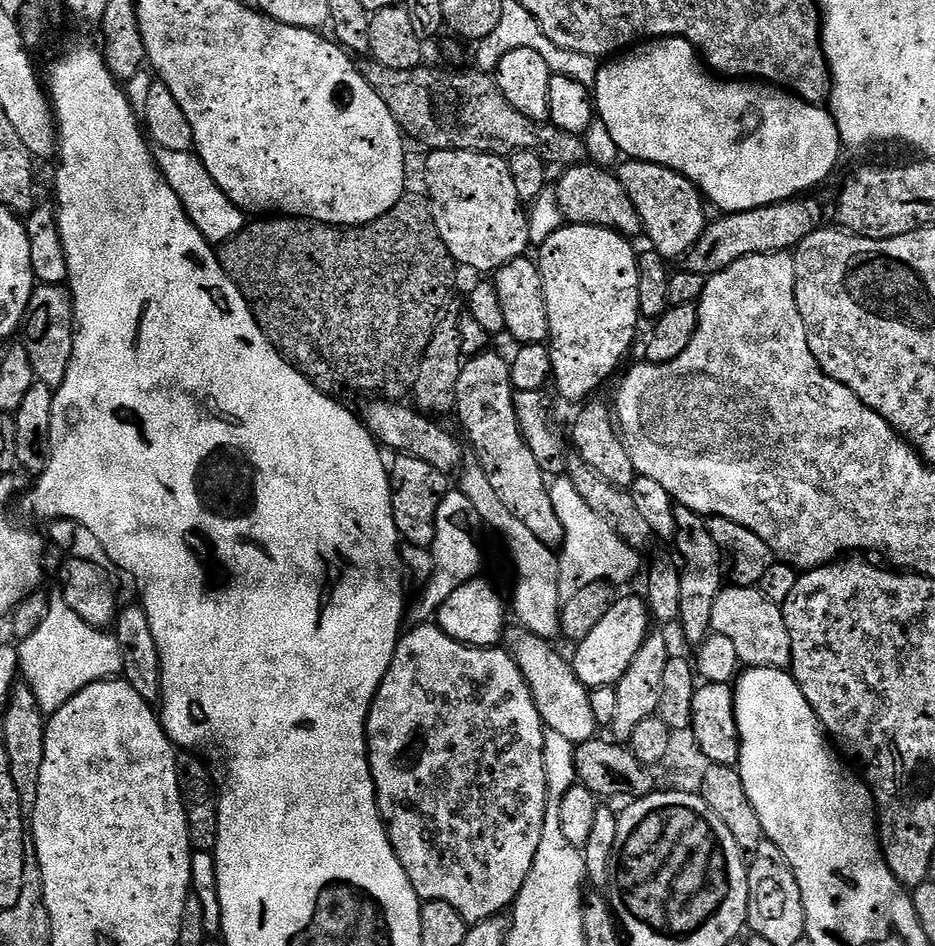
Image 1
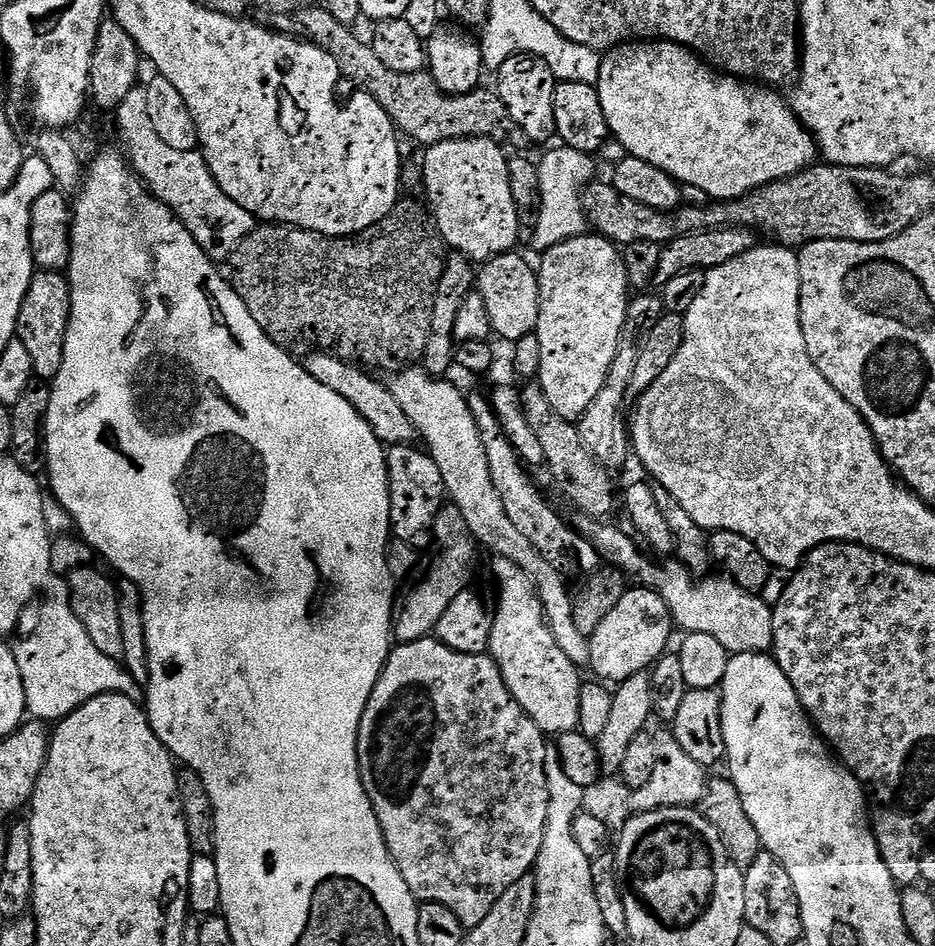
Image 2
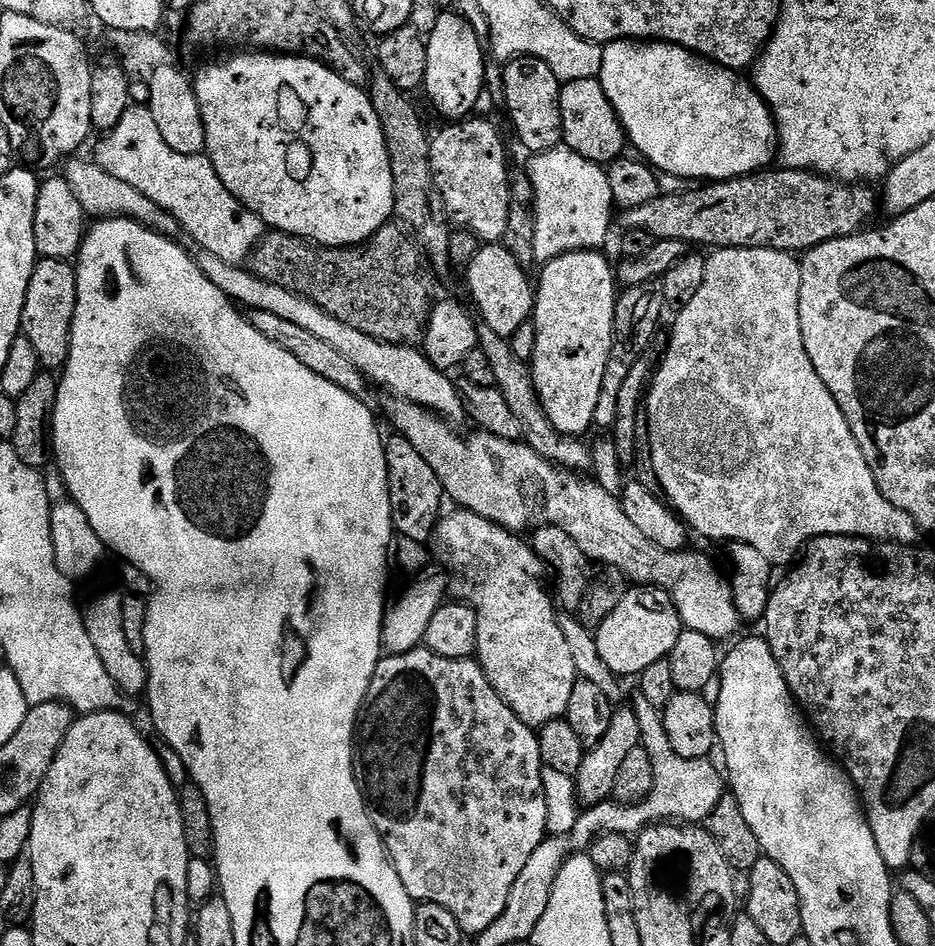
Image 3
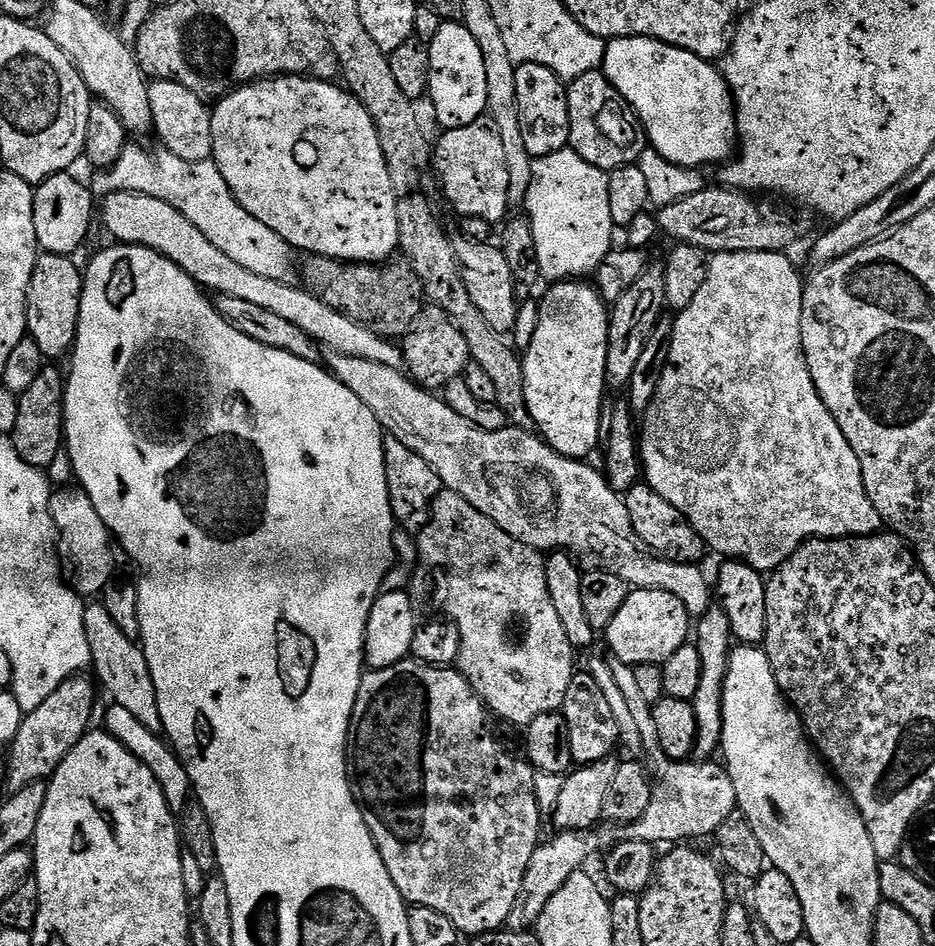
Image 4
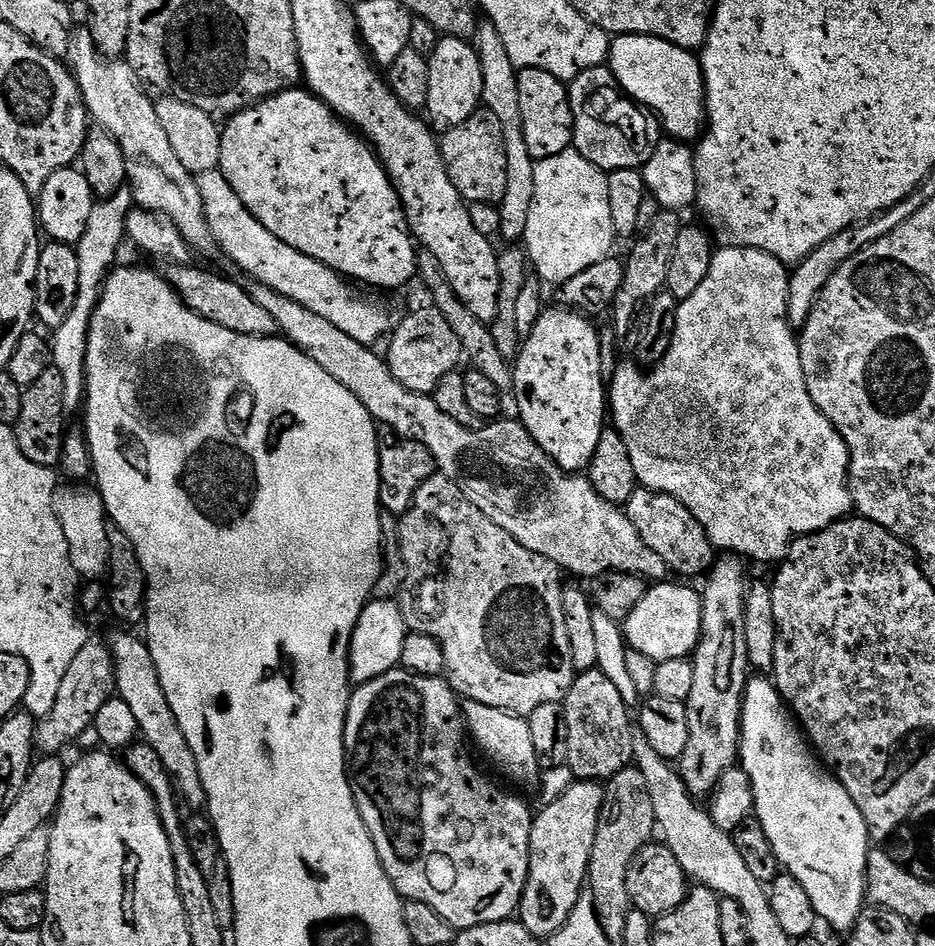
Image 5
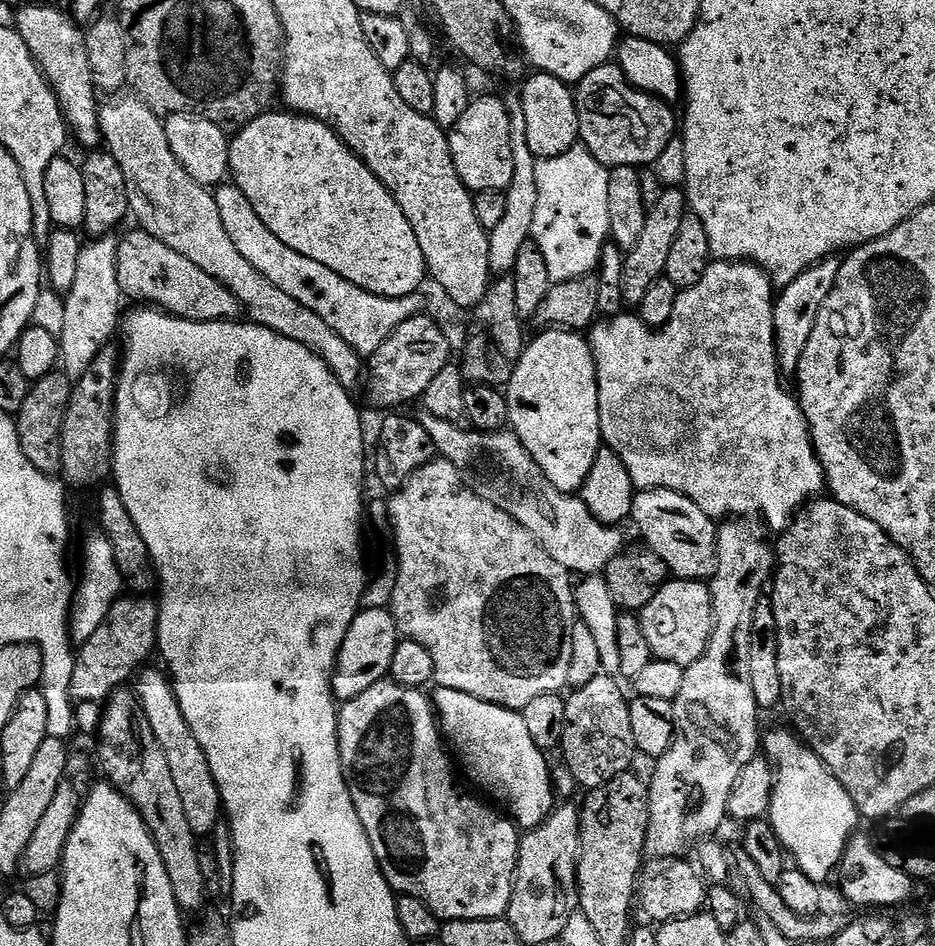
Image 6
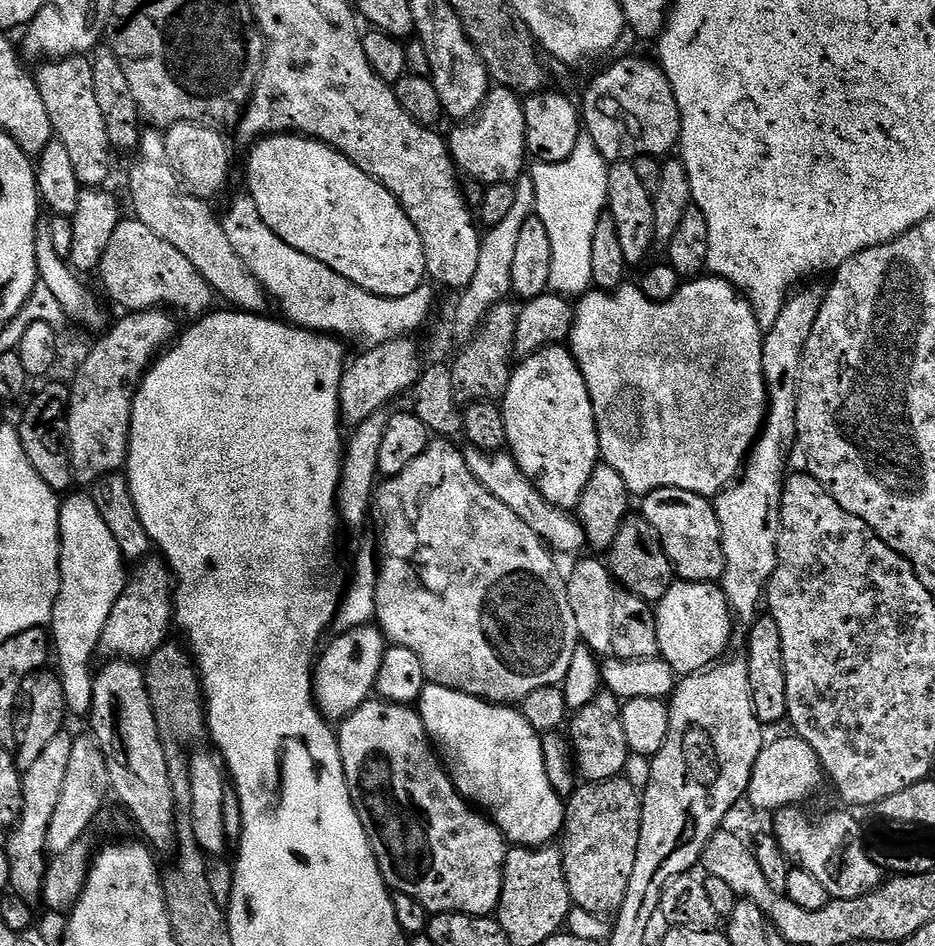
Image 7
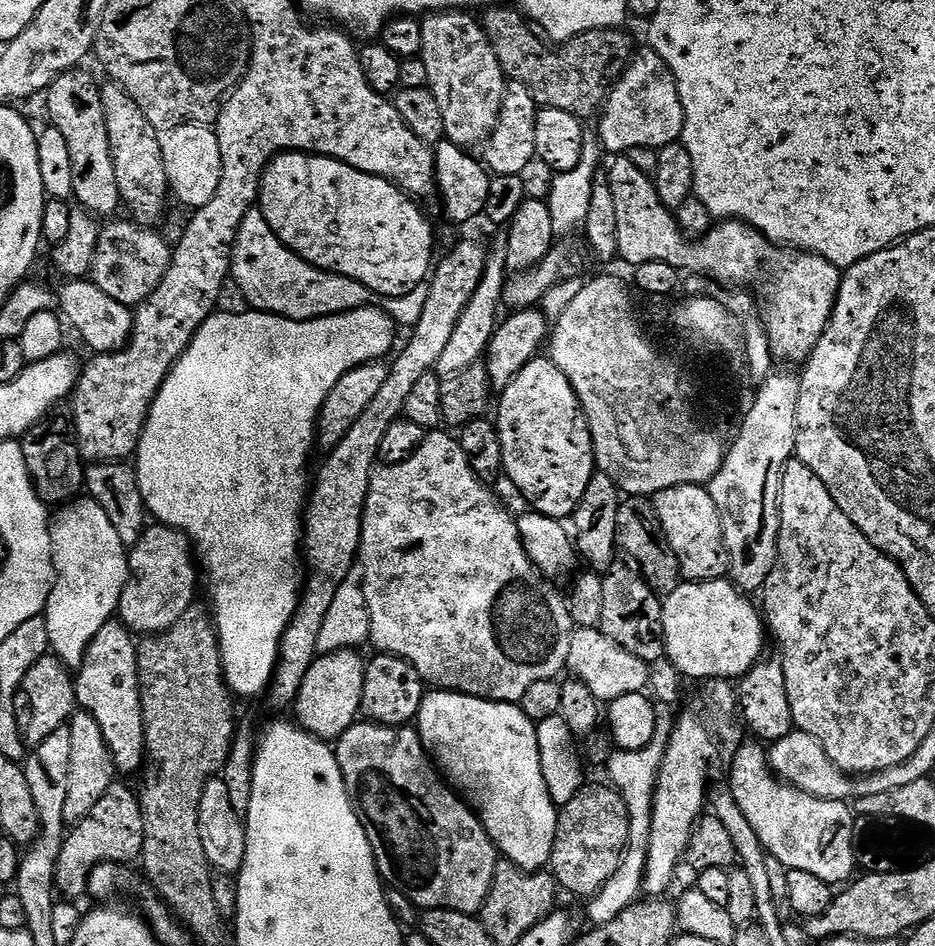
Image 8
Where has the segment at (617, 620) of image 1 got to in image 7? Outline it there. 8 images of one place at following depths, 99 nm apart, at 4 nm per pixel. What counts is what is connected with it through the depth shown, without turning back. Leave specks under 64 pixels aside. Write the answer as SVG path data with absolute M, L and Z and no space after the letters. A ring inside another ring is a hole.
M673 583L672 589L655 601L654 611L658 626L659 659L665 660L672 671L681 677L711 668L732 644L732 607L728 605L724 589L719 583Z

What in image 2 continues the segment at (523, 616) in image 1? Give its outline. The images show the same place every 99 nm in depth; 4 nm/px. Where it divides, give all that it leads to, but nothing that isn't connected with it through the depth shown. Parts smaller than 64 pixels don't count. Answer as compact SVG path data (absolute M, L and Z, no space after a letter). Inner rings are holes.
M423 366L404 367L391 378L393 380L390 380L390 387L394 399L402 405L402 410L406 410L406 418L410 418L410 422L416 427L419 439L425 440L423 443L426 445L427 451L434 458L438 470L442 470L442 482L447 499L458 510L462 510L468 531L472 533L477 545L481 549L489 548L495 557L502 556L510 562L514 562L514 566L522 566L522 570L526 570L526 574L530 574L530 578L536 583L538 598L542 602L544 617L550 626L550 634L554 634L554 642L558 642L562 654L566 654L566 658L570 658L570 662L574 662L578 666L590 665L589 637L583 636L574 622L573 593L570 588L568 592L568 584L564 581L563 574L560 573L563 571L557 565L546 562L546 558L542 558L542 554L538 554L538 550L534 550L534 542L530 542L530 538L525 538L506 515L506 506L502 506L498 486L494 486L494 482L490 478L490 462L486 462L486 446L482 446L482 438L478 434L478 422L474 418L474 414L470 414L468 396L465 393L460 393L451 384L451 379L432 376Z

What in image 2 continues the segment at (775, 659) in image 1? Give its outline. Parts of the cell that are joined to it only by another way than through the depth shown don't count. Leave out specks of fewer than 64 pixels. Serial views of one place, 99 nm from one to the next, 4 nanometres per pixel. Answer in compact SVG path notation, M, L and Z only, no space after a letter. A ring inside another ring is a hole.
M596 522L586 533L587 539L605 561L611 562L629 577L637 576L645 588L652 588L668 603L672 623L681 633L711 634L717 642L722 642L730 654L737 652L767 653L772 646L773 605L763 599L763 595L748 592L727 575L697 578L687 565L676 558L668 558L664 564L651 564L644 557L645 549L635 544L633 537L619 532L612 522Z

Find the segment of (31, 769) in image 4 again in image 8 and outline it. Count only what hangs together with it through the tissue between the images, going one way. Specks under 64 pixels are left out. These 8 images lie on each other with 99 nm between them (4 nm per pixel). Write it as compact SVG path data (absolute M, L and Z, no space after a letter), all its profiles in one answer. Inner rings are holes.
M159 522L145 527L143 534L138 538L138 542L131 545L128 562L129 578L120 598L118 619L120 623L128 627L129 632L133 634L155 634L170 630L170 626L177 624L197 603L196 572L198 576L198 568L194 563L193 553L190 551L190 541L180 529L168 528Z

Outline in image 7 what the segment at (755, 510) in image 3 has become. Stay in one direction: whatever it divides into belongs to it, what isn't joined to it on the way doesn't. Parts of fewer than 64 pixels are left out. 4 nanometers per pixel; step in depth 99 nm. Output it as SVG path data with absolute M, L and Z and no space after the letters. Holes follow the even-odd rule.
M708 274L703 278L692 278L681 283L674 298L661 304L655 304L650 298L646 298L646 294L642 294L642 290L635 283L624 282L615 291L585 292L579 297L575 310L570 351L576 360L576 365L582 370L582 378L586 378L586 390L590 390L601 461L614 466L614 470L622 474L622 482L626 482L628 491L633 497L643 498L648 493L663 488L690 490L694 494L709 498L719 496L741 475L748 453L751 452L752 445L756 443L756 438L764 426L764 417L768 415L768 391L762 370L762 346L765 332L760 329L756 311L752 308L748 297L728 281Z

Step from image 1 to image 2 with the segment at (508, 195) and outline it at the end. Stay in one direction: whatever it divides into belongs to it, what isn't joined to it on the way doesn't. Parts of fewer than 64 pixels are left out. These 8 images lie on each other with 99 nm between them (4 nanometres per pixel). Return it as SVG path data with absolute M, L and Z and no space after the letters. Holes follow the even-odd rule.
M463 136L429 147L422 159L422 188L428 191L428 200L436 215L435 231L447 247L448 244L452 247L453 253L467 256L473 262L492 260L504 252L513 251L518 244L519 218L510 190L509 157L504 156L500 148L503 147L497 141L486 136Z

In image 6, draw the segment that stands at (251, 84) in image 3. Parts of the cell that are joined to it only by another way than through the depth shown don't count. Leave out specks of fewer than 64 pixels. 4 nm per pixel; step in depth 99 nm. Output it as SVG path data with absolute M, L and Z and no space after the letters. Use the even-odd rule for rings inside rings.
M269 110L254 118L254 122L231 137L228 145L231 183L246 194L250 206L254 206L254 214L258 214L270 234L286 242L290 250L298 250L298 254L322 262L322 266L334 270L334 274L342 274L346 282L354 282L354 286L362 290L390 298L419 293L420 283L426 280L424 255L410 222L406 222L406 214L402 214L402 206L394 202L390 190L374 178L371 170L342 143L330 125L313 116L276 111Z

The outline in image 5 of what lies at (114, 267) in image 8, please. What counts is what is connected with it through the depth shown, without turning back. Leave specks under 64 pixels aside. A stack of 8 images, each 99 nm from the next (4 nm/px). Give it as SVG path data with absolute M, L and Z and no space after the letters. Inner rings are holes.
M195 263L167 265L166 279L170 287L180 295L180 301L194 314L222 326L226 330L234 330L234 334L247 336L275 337L280 332L278 322L258 302L254 302L247 287L236 280L227 280L216 272L207 272L204 268L196 268Z

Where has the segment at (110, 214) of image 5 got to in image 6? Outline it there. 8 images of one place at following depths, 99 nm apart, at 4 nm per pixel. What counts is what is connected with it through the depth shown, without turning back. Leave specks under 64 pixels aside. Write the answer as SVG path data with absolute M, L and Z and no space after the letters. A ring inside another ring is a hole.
M109 234L85 243L78 257L78 274L74 286L64 296L66 319L62 325L60 341L60 364L69 380L75 382L90 370L90 362L98 358L103 348L109 347L112 335L117 335L122 320L120 300L122 293L118 286L119 239ZM92 243L92 244L91 244Z

